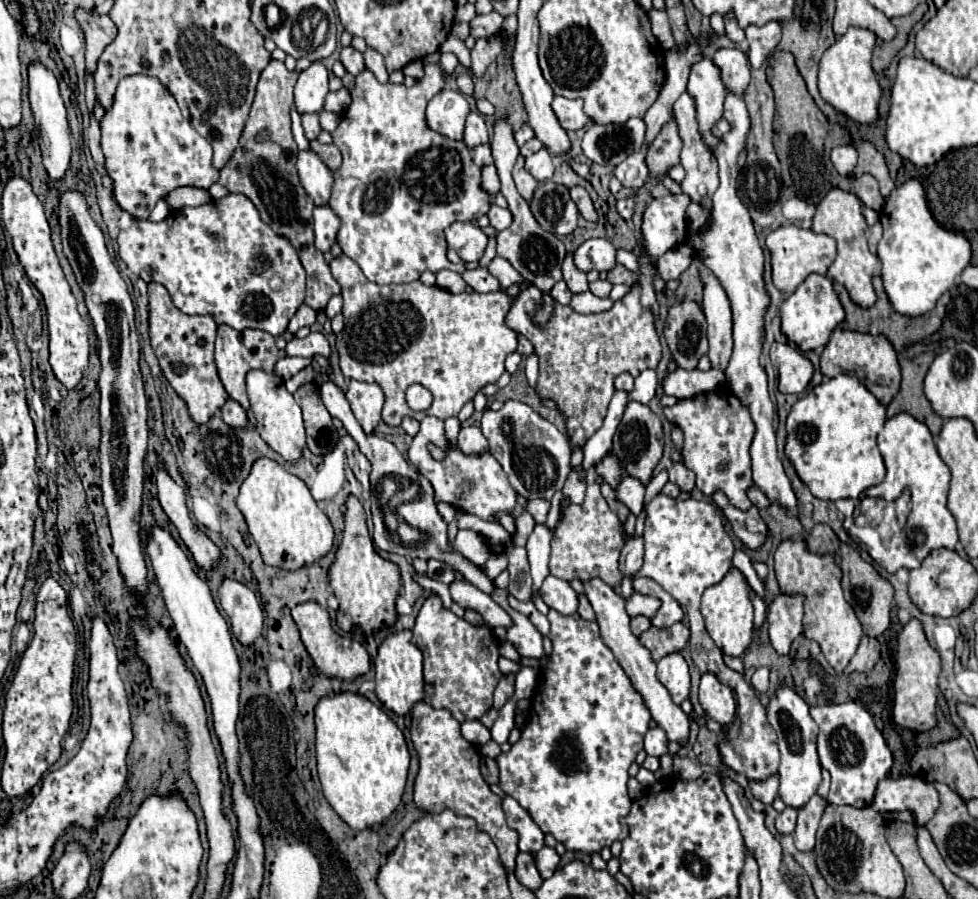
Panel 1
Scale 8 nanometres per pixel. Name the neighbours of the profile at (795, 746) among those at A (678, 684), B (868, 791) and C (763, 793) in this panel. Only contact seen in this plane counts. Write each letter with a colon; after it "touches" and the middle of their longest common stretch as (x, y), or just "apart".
A: apart
B: touches (816, 735)
C: touches (778, 784)

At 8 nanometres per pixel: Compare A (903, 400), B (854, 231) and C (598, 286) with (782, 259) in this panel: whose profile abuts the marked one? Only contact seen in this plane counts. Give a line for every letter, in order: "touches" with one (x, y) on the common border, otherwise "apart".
A: apart
B: touches (835, 242)
C: apart

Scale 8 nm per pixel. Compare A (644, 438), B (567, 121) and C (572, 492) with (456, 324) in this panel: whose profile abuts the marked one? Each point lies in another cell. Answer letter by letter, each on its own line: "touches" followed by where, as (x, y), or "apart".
A: apart
B: apart
C: apart

